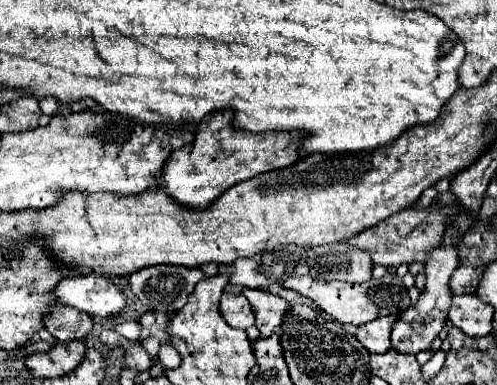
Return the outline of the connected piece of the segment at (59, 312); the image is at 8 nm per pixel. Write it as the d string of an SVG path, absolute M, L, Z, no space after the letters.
M53 305L51 313L43 317L45 329L57 339L57 341L73 341L73 339L85 339L91 333L93 319L85 317L83 313L77 313L71 307L65 305Z

